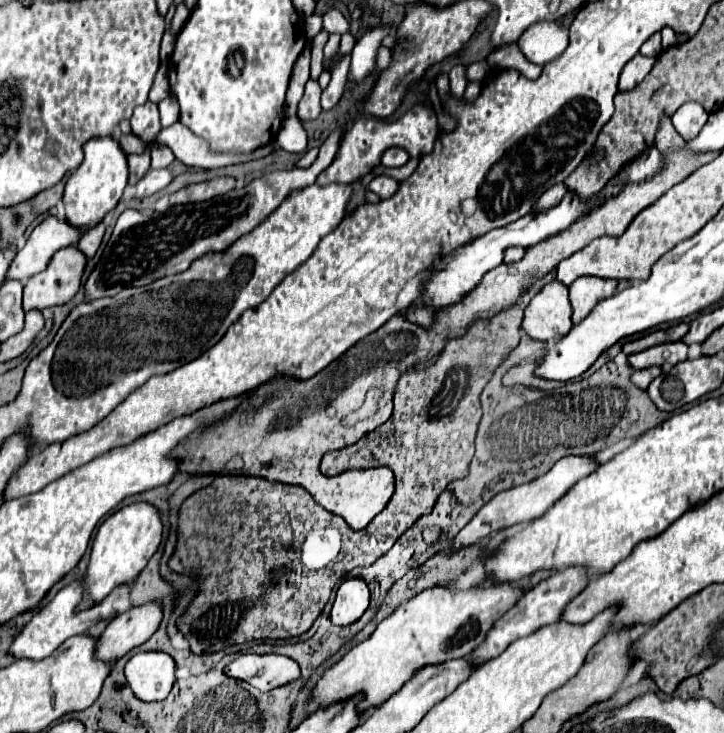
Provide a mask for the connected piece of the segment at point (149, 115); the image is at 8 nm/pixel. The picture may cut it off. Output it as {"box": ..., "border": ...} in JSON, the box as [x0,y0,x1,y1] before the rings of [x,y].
{"box":[131,101,161,147],"border":[[[147,101],[145,105],[141,107],[135,107],[133,111],[133,117],[131,117],[131,129],[133,129],[133,135],[141,137],[141,141],[151,147],[155,145],[155,139],[161,131],[161,123],[159,123],[159,111],[157,111],[157,105]]]}

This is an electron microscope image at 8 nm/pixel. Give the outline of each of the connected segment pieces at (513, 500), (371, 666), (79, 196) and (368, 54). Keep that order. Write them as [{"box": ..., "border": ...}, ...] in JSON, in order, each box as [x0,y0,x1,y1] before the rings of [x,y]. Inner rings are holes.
[{"box":[449,457,595,551],"border":[[[563,457],[559,459],[553,469],[541,477],[537,477],[535,481],[531,483],[525,483],[525,485],[519,485],[519,487],[513,487],[513,489],[507,489],[507,491],[501,491],[497,493],[471,521],[467,527],[463,527],[459,531],[459,535],[451,541],[449,545],[449,551],[459,551],[459,547],[469,547],[477,541],[481,541],[483,537],[489,537],[491,533],[497,533],[501,529],[507,529],[507,527],[515,527],[515,525],[523,525],[523,523],[529,523],[537,517],[541,517],[557,499],[561,499],[571,485],[575,485],[579,479],[583,479],[585,475],[589,475],[591,471],[595,471],[595,461],[591,457]]]},{"box":[313,581,521,711],"border":[[[485,581],[461,593],[451,593],[451,587],[427,589],[407,603],[401,603],[385,621],[377,625],[373,635],[355,645],[339,663],[329,667],[313,687],[313,703],[325,709],[331,703],[363,693],[357,711],[379,707],[395,695],[415,673],[427,665],[441,665],[451,659],[471,655],[483,641],[493,623],[521,599],[521,589],[511,585],[495,585]]]},{"box":[63,137,127,229],"border":[[[113,137],[91,139],[83,147],[85,161],[81,167],[69,177],[63,193],[65,203],[65,219],[77,229],[91,229],[103,221],[103,217],[117,207],[123,189],[127,185],[127,155],[121,151],[119,143]]]},{"box":[349,27,391,83],"border":[[[377,27],[371,31],[365,31],[363,37],[353,47],[353,59],[349,69],[349,79],[353,83],[365,79],[375,69],[375,57],[377,49],[381,47],[381,41],[385,35],[391,33],[391,27]]]}]

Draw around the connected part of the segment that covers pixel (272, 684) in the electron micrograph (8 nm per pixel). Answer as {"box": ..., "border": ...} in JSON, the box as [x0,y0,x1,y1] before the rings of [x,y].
{"box":[223,655,299,691],"border":[[[239,655],[231,661],[223,673],[233,679],[241,679],[259,691],[271,691],[285,683],[299,679],[299,665],[285,655]]]}

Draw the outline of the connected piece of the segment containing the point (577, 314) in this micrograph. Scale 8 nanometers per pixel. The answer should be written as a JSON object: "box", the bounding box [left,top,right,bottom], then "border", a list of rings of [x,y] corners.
{"box":[569,277,617,323],"border":[[[579,277],[569,285],[569,301],[573,307],[571,321],[579,323],[585,315],[601,301],[613,295],[617,289],[615,279],[599,279],[599,277]]]}

